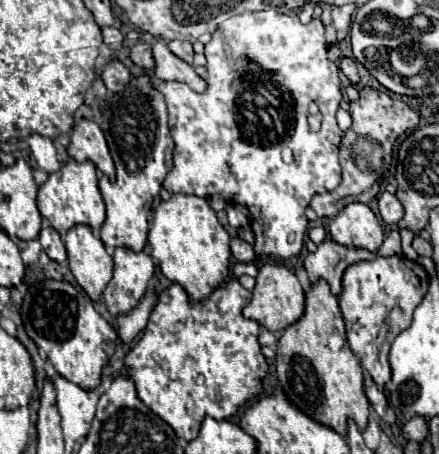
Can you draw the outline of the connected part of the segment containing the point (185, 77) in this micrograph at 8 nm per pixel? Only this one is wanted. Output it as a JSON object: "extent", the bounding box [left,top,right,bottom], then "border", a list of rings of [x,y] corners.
{"extent":[153,40,205,92],"border":[[[157,40],[153,44],[153,58],[155,58],[155,78],[159,80],[175,80],[185,82],[197,92],[205,90],[205,82],[195,74],[193,66],[177,58],[165,40]]]}

